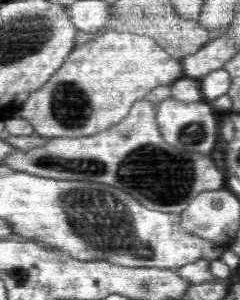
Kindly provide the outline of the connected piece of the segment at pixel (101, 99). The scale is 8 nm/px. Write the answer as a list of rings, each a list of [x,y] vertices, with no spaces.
[[[112,29],[77,46],[57,73],[21,103],[16,115],[26,119],[34,129],[34,135],[42,138],[94,136],[126,118],[134,102],[146,100],[147,94],[154,87],[171,85],[183,77],[179,62],[151,36],[139,36]]]

